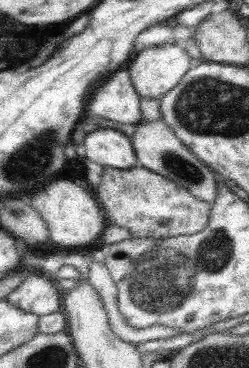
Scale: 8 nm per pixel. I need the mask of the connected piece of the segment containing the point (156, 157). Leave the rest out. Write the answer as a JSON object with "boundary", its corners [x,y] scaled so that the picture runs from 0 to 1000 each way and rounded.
{"boundary":[[[651,326],[546,337],[522,380],[542,418],[542,451],[643,473],[643,478],[691,489],[699,500],[715,500],[723,511],[747,514],[747,522],[763,522],[779,538],[819,543],[827,554],[851,554],[867,533],[859,470],[791,429],[779,429],[763,408],[699,370],[683,348],[667,348],[667,337]]]}

